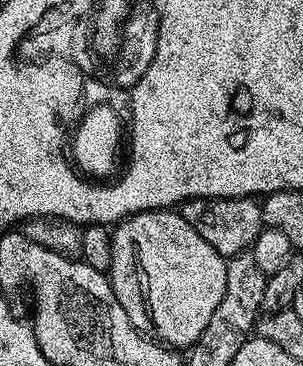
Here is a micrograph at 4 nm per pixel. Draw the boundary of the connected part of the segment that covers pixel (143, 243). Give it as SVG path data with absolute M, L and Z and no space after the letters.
M161 210L159 212L139 212L133 216L127 216L121 220L119 224L111 229L112 234L112 261L110 262L110 270L107 275L112 281L112 289L118 298L118 302L122 306L122 310L126 310L126 314L130 318L130 322L137 330L145 334L151 334L159 343L177 350L187 350L191 348L193 342L202 334L202 330L206 330L206 325L210 322L210 314L214 314L214 309L218 307L218 302L222 302L222 294L226 294L226 266L227 259L218 254L218 250L214 250L214 246L210 246L210 242L205 242L198 235L194 226L190 226L190 222L186 222L186 218L182 218L179 211Z

